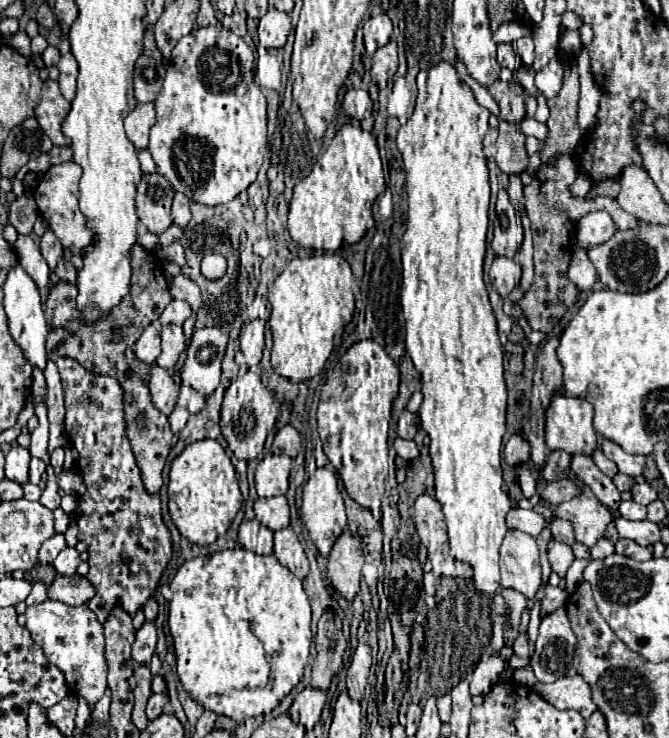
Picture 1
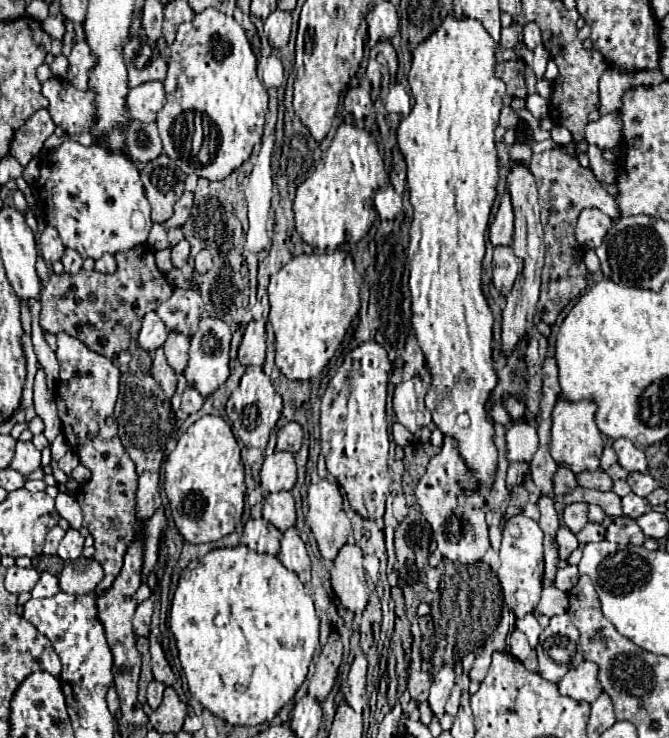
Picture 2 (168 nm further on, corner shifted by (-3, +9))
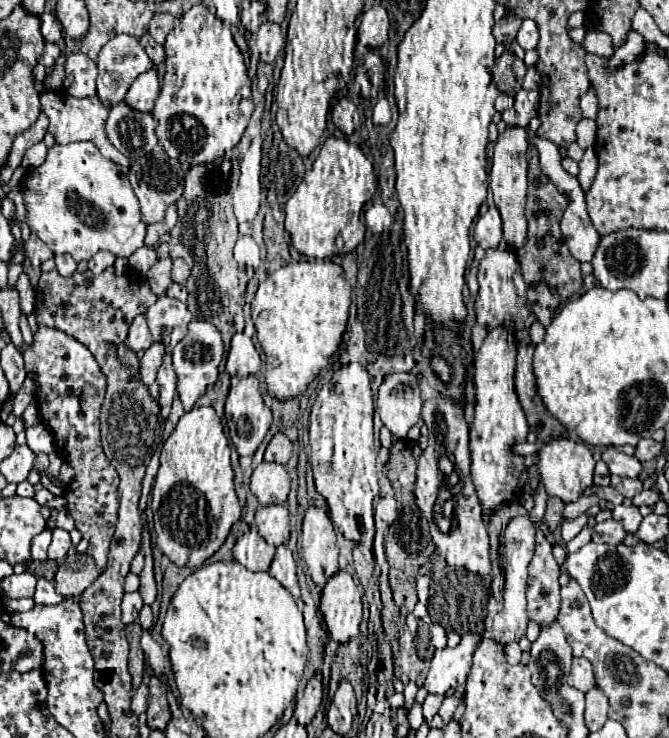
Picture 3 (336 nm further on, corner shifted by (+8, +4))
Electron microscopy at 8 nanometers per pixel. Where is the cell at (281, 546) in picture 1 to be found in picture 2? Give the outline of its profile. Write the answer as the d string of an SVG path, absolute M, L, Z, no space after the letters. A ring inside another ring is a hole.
M289 528L283 532L281 550L279 550L277 558L281 560L281 564L285 568L293 570L301 578L301 582L307 584L311 580L311 560L309 560L307 548L295 528Z

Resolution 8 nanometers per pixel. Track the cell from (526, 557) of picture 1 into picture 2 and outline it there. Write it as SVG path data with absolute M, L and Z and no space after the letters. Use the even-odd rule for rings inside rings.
M517 514L517 516L511 516L505 520L503 542L501 542L501 568L499 568L497 576L501 582L505 604L509 610L515 612L517 618L523 618L537 606L537 602L541 598L541 578L543 578L543 532L535 520L523 516L523 514Z

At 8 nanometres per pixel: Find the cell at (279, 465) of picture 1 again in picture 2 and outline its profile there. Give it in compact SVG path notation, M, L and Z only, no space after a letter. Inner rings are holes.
M275 452L265 458L261 468L261 486L267 492L291 490L297 480L297 468L291 452Z

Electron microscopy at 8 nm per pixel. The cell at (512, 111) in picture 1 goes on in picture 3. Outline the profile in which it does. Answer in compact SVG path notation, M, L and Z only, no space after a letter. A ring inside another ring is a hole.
M504 55L502 59L496 59L496 65L492 67L492 75L494 75L494 81L502 93L514 95L516 93L516 81L522 81L526 75L526 65L518 57L514 61L514 55L508 59L506 57L508 55ZM512 69L516 69L516 77L514 77Z

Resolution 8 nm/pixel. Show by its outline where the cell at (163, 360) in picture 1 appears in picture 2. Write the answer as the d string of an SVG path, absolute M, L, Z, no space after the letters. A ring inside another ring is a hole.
M169 332L165 344L163 344L163 350L165 350L165 356L167 356L167 362L171 364L171 368L181 374L187 366L187 350L189 350L189 338L183 336L181 332Z

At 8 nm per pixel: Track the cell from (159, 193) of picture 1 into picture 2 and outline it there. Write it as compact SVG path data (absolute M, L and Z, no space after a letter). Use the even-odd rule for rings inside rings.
M161 154L159 158L147 162L147 166L141 170L141 182L151 204L151 220L159 224L167 222L173 216L173 204L185 190L185 174L173 160Z

